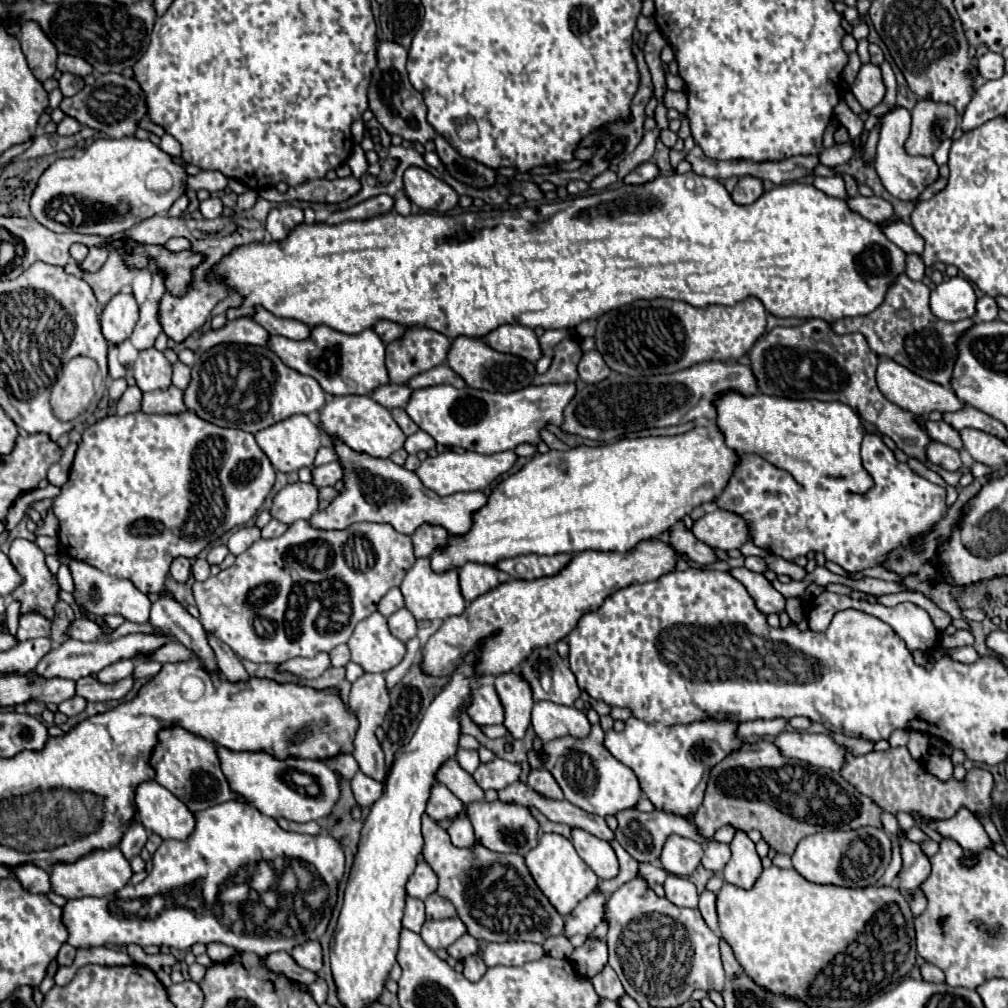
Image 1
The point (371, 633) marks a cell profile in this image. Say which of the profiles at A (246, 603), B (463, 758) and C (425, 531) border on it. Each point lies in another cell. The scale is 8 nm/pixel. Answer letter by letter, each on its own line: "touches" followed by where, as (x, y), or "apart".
A: touches (357, 624)
B: apart
C: apart

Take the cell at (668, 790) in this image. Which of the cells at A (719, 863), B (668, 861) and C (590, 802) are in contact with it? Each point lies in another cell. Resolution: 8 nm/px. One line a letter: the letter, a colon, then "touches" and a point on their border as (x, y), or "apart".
A: apart
B: apart
C: touches (623, 764)

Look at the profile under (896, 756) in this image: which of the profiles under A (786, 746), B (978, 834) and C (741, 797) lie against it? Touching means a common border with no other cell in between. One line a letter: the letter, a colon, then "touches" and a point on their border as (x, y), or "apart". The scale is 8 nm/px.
A: touches (845, 761)
B: touches (955, 814)
C: touches (861, 792)

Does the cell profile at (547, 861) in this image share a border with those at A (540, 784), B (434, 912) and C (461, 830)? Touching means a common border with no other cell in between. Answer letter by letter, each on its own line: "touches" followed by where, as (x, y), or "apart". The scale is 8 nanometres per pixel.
A: apart
B: apart
C: apart

